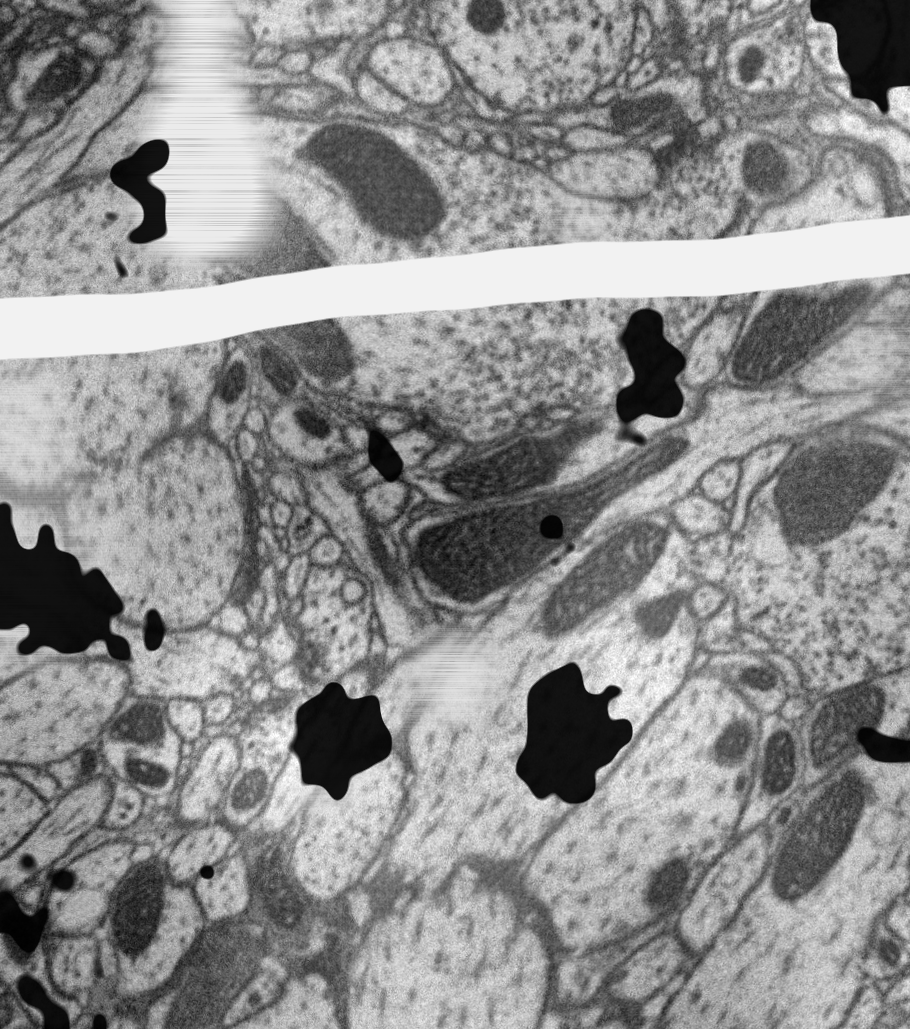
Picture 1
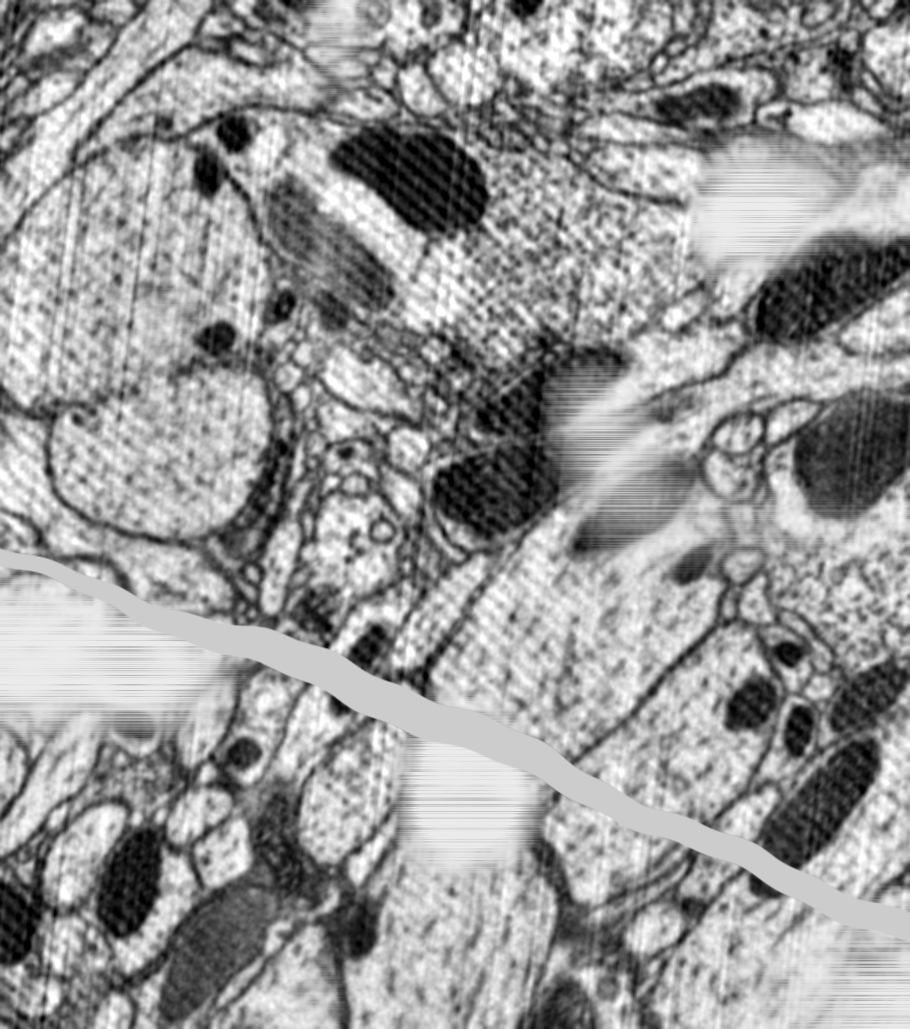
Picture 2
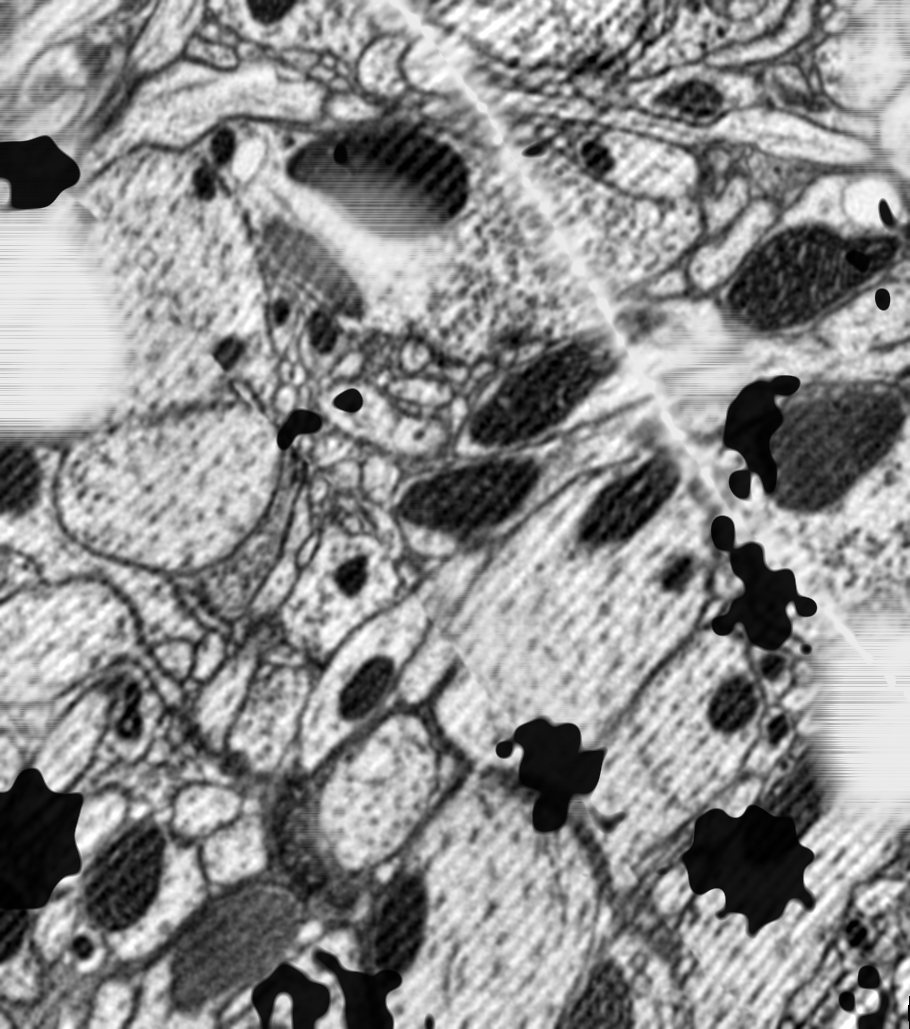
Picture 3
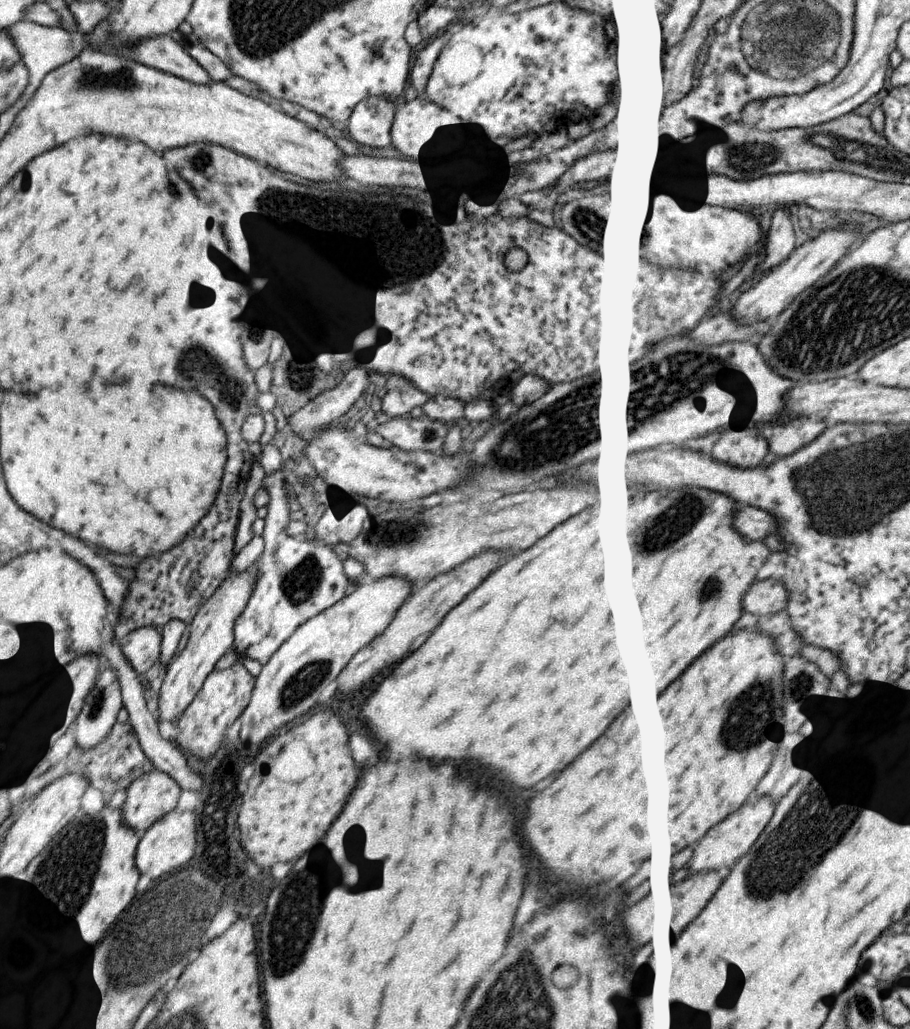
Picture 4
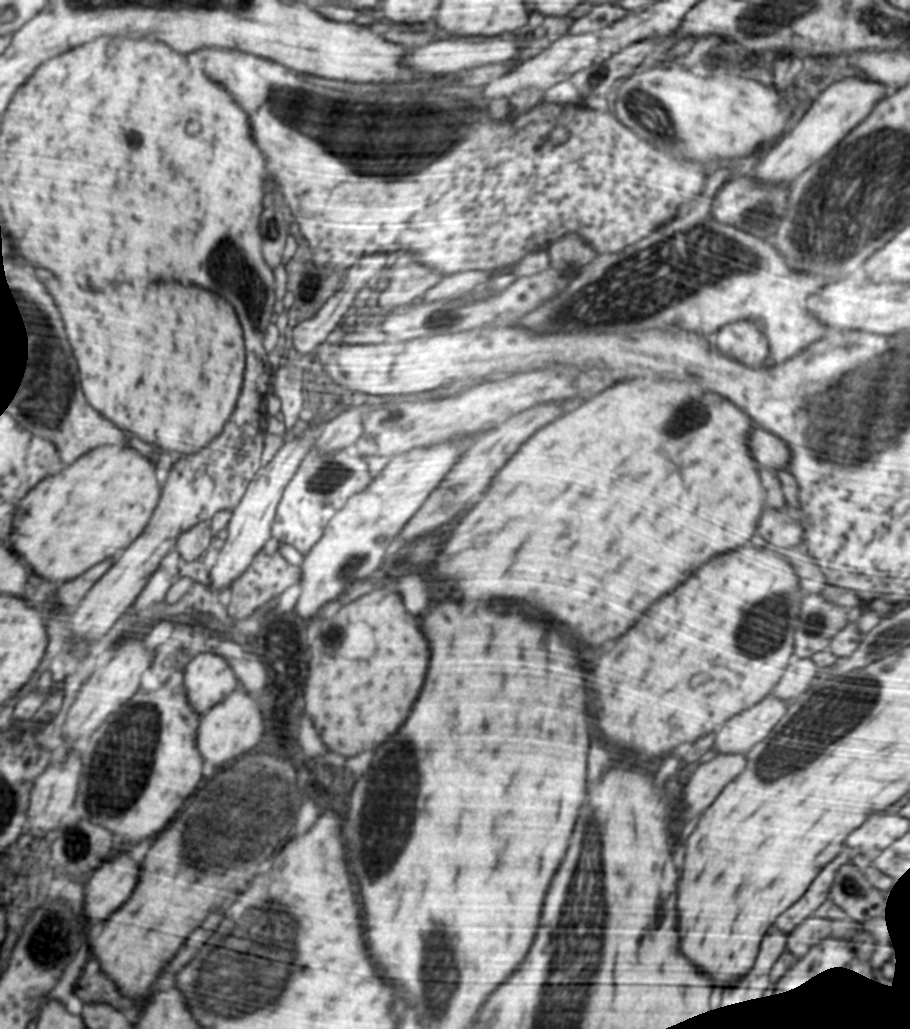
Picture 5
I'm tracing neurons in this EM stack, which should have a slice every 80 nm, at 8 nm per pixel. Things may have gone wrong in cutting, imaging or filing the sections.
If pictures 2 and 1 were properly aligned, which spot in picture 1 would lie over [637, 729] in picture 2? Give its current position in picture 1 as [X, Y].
[625, 778]

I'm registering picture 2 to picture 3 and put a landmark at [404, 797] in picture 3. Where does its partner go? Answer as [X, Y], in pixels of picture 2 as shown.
[380, 790]

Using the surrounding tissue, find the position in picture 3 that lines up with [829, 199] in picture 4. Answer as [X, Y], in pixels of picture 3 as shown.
[779, 146]

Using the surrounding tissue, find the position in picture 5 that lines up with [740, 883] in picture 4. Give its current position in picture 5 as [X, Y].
[744, 776]

